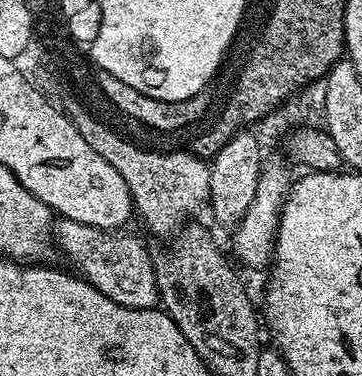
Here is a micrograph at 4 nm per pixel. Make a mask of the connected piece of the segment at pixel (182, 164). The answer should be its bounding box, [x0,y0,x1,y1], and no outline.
[79,124,211,242]

